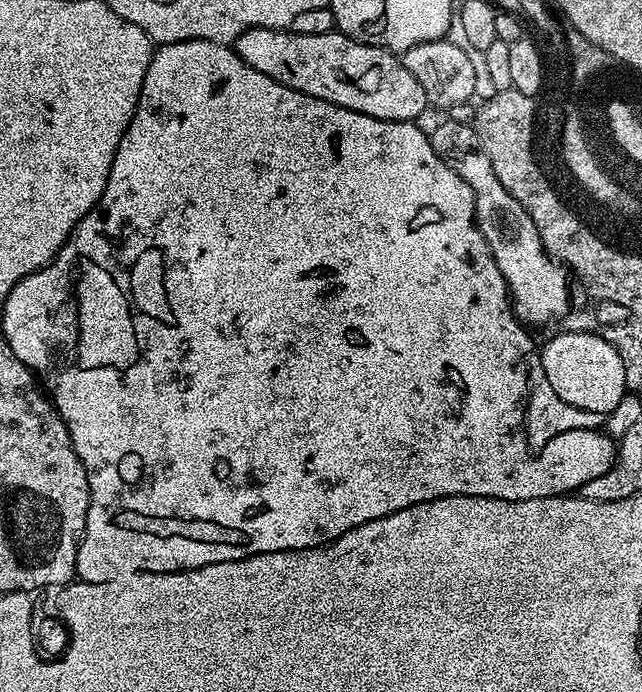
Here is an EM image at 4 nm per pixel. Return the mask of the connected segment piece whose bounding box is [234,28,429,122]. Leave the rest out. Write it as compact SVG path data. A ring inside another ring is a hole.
M250 28L234 41L234 51L254 70L266 74L282 86L290 86L302 94L310 94L319 100L337 104L362 114L370 114L383 120L410 120L415 122L418 114L429 107L426 94L418 78L406 70L399 55L376 48L373 44L363 44L352 40L339 30L326 34L302 34L282 28Z

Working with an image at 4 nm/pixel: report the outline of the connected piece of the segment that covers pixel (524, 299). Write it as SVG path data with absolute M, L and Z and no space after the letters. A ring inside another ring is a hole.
M449 118L446 122L442 122L441 128L430 139L434 150L439 156L468 183L470 190L474 190L476 225L482 230L482 234L494 254L494 260L498 262L498 270L502 270L504 281L508 284L512 310L516 313L517 320L525 325L533 326L532 324L548 324L551 320L566 315L568 312L567 276L570 276L569 269L553 259L544 246L544 239L541 238L540 231L532 215L528 213L527 208L516 196L515 191L509 190L500 181L500 176L492 165L492 157L484 151L480 143L480 135L477 134L475 127L472 124L454 122Z

